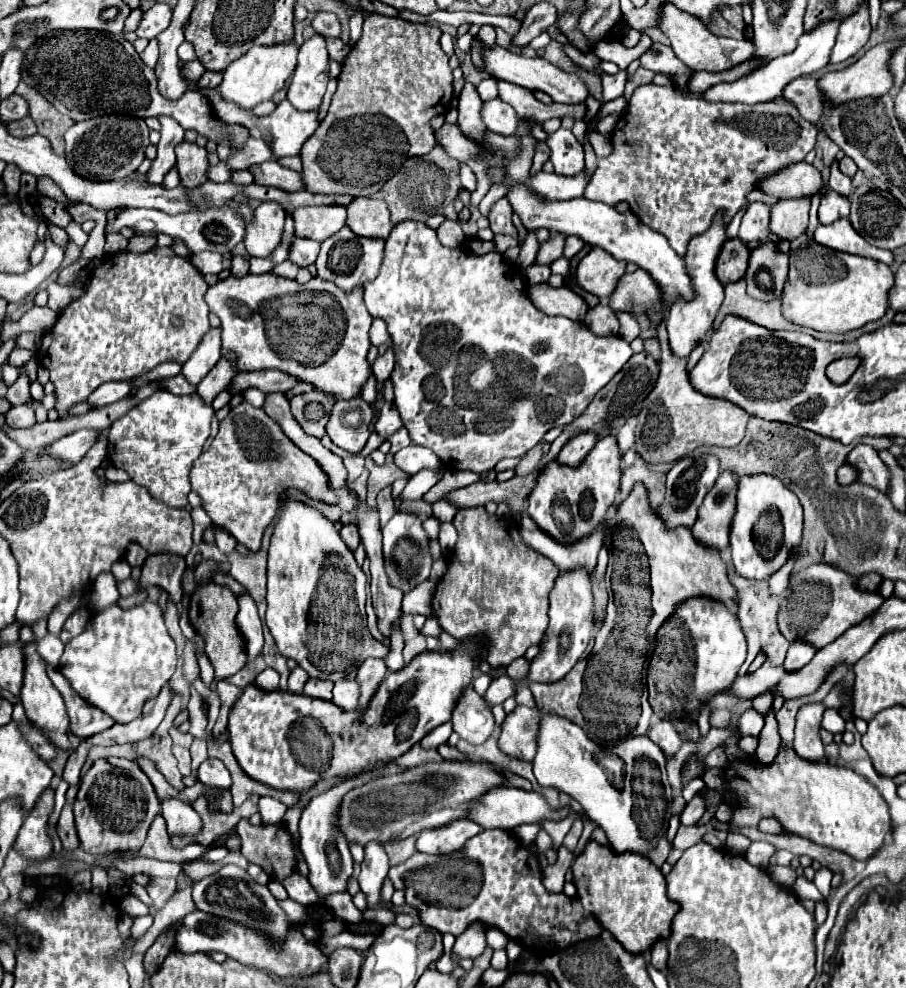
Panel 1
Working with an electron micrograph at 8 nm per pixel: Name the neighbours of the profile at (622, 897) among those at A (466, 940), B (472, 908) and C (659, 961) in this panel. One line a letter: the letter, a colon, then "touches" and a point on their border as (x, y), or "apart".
A: apart
B: touches (590, 912)
C: touches (656, 941)

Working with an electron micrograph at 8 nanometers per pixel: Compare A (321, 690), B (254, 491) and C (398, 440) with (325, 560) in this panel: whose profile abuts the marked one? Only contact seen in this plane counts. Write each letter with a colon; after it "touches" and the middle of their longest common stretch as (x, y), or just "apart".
A: touches (322, 678)
B: touches (278, 498)
C: apart

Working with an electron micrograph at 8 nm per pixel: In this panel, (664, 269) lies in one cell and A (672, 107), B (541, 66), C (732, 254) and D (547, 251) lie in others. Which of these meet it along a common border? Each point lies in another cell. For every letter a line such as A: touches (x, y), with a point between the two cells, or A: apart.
A: touches (657, 231)
B: apart
C: apart
D: touches (559, 232)

